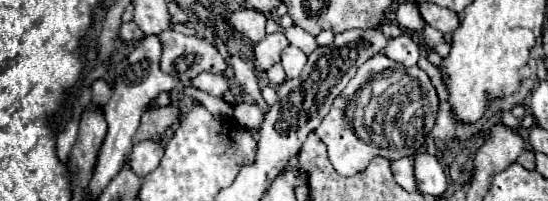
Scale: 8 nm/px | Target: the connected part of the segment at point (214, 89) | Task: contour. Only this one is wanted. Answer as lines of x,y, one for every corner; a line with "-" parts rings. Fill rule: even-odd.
203,71
193,79
193,87
209,93
211,97
219,97
223,99
223,95
229,91
229,83
227,77
223,73
211,73
211,71

